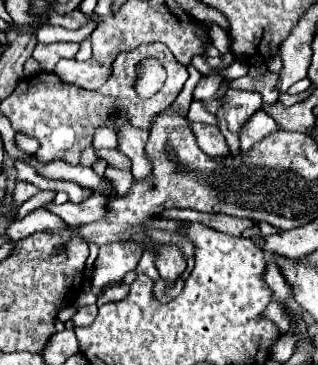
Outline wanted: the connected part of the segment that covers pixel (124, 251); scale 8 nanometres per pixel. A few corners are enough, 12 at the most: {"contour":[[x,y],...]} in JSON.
{"contour":[[101,246],[91,286],[103,290],[137,268],[141,247]]}

